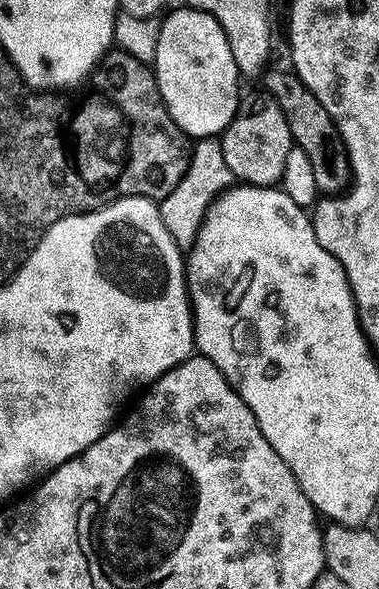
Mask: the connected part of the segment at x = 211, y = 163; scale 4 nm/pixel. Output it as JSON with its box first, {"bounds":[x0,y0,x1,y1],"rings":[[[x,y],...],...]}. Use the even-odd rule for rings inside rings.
{"bounds":[160,140,235,251],"rings":[[[201,140],[192,147],[189,159],[189,170],[171,196],[160,199],[163,224],[167,224],[167,232],[171,232],[182,251],[192,250],[197,243],[201,225],[209,215],[214,202],[234,185],[235,179],[231,168],[227,168],[227,159],[223,156],[220,141]]]}

